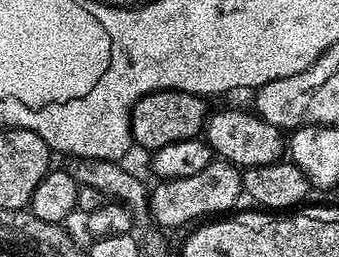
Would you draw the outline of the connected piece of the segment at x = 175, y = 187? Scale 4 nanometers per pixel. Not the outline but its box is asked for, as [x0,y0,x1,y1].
[147,158,243,230]

